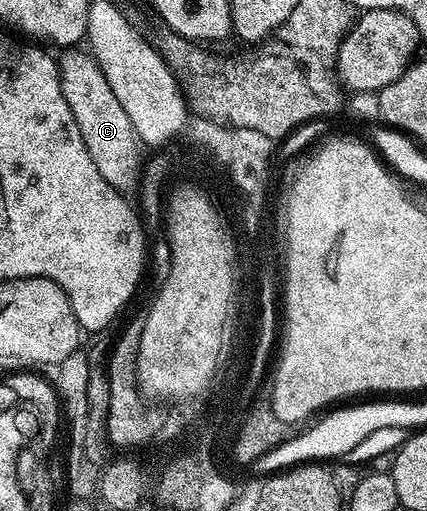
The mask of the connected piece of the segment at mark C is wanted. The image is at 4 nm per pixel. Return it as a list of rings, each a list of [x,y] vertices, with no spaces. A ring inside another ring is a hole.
[[[69,49],[62,54],[65,56],[60,56],[63,97],[67,97],[71,113],[75,113],[75,125],[79,125],[79,133],[83,133],[83,145],[87,145],[87,153],[91,153],[91,161],[95,161],[95,169],[99,169],[103,181],[119,192],[136,192],[143,170],[142,144],[123,105],[119,105],[115,93],[111,93],[107,77],[102,74],[92,54],[82,51]]]

